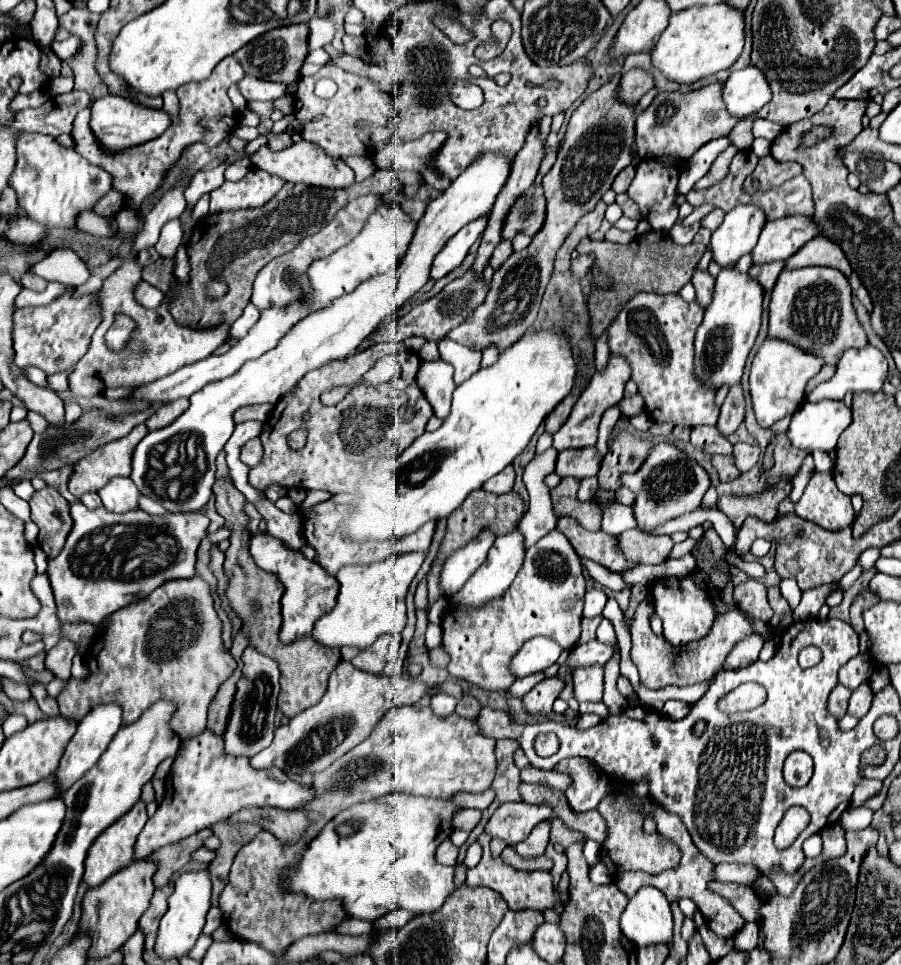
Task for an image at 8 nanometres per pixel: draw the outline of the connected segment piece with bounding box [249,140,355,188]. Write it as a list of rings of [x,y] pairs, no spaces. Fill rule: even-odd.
[[[301,140],[289,148],[283,148],[279,152],[273,152],[265,144],[249,158],[251,158],[253,166],[265,168],[267,172],[277,172],[287,182],[303,182],[303,184],[313,184],[313,186],[321,186],[321,188],[349,188],[355,184],[355,172],[345,162],[329,160],[329,156],[325,156],[319,148],[315,148],[311,142],[305,142],[305,140]]]

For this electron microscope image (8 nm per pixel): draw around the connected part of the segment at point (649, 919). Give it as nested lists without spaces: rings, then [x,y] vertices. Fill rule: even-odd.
[[[643,886],[621,914],[621,930],[637,946],[653,942],[671,944],[673,918],[665,894],[655,886]]]

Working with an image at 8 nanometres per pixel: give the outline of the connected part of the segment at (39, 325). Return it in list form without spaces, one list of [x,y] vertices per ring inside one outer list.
[[[65,294],[41,308],[19,308],[13,328],[17,366],[37,366],[45,370],[45,374],[65,372],[73,368],[85,356],[99,322],[99,306],[91,300],[91,296],[73,300],[69,294]]]

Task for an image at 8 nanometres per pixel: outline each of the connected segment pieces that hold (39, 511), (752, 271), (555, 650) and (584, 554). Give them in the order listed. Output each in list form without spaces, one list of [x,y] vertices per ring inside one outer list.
[[[43,488],[35,492],[29,504],[31,520],[39,526],[39,546],[51,560],[63,550],[73,528],[71,506],[55,488]]]
[[[783,262],[757,264],[757,266],[751,266],[751,268],[749,268],[749,276],[751,276],[753,280],[757,280],[765,292],[771,292],[781,270],[783,270]]]
[[[531,638],[515,652],[515,656],[509,662],[509,670],[515,676],[527,676],[533,672],[541,672],[547,666],[557,662],[561,650],[563,648],[549,638]]]
[[[567,516],[559,518],[557,530],[567,536],[567,540],[571,542],[571,546],[581,558],[587,558],[587,560],[591,558],[593,562],[613,572],[623,572],[627,568],[633,568],[633,564],[629,564],[623,558],[621,550],[617,548],[615,536],[607,536],[603,532],[589,532],[581,528],[577,522],[573,522],[573,518],[567,518]]]

